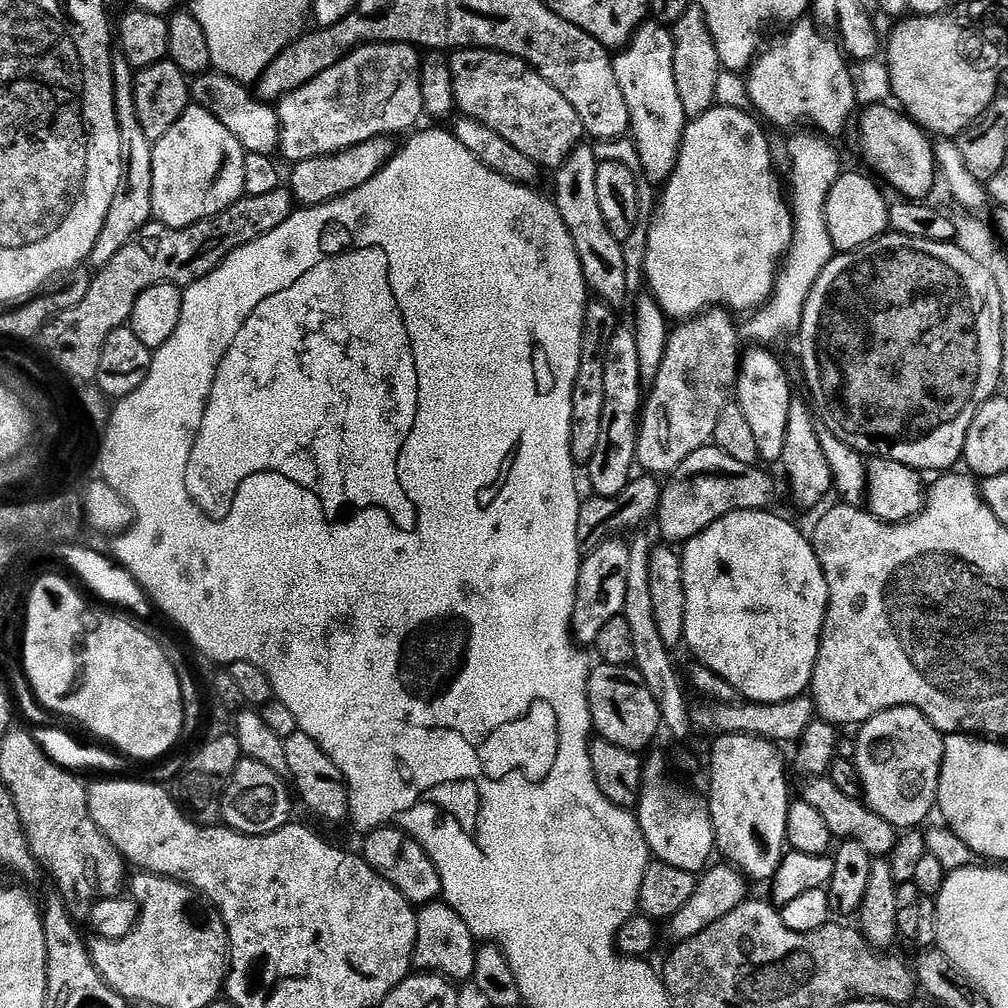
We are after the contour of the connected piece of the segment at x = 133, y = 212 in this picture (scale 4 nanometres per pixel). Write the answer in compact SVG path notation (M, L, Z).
M119 50L112 53L112 81L114 82L114 106L118 118L118 134L122 142L122 178L118 186L118 194L114 194L114 202L110 202L110 214L106 214L102 234L98 234L98 242L94 242L90 264L93 264L93 269L96 270L106 266L153 219L153 141L146 138L142 130L142 122L138 122L138 106L134 106L134 82L136 81L134 69L128 65L128 60Z

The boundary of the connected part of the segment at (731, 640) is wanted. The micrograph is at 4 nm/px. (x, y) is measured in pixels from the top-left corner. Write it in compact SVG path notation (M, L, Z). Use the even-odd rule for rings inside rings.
M775 511L762 512L735 512L724 516L714 522L702 534L683 545L680 561L682 562L682 582L686 586L686 630L684 631L684 644L693 652L699 663L706 660L728 660L728 678L730 686L738 690L738 694L745 701L754 704L773 704L793 700L795 696L803 696L809 691L812 675L818 662L820 653L820 635L824 633L824 619L828 613L828 587L822 566L818 562L816 552L812 549L811 539L803 536L794 525L780 516L775 516Z

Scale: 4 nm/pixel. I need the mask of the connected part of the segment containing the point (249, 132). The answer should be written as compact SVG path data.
M209 70L191 81L190 100L195 107L214 114L214 118L218 118L218 122L222 122L234 138L238 138L245 153L277 155L280 147L280 113L271 103L253 95L245 85L223 76L221 72Z

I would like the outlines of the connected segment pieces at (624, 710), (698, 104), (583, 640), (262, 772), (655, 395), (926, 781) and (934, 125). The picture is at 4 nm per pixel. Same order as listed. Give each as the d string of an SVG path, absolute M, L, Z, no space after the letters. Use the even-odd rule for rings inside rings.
M597 663L588 673L588 705L592 715L592 727L595 735L602 740L614 742L637 754L652 744L652 739L662 732L658 702L646 686L642 674L634 666L610 666Z
M692 2L682 18L671 29L674 42L674 82L678 86L678 98L682 98L685 117L695 118L706 114L717 103L716 91L720 88L722 65L714 38L706 24L706 14Z
M613 538L583 557L572 611L572 635L577 645L595 645L610 618L621 615L626 602L626 574L630 570L630 547Z
M244 758L228 780L220 798L220 819L233 832L243 832L246 836L265 836L290 823L293 819L292 800L294 804L294 796L285 777L270 770L270 766L262 766L262 762Z
M713 310L671 329L662 366L642 409L636 462L648 471L645 473L675 473L683 469L690 454L713 443L718 418L733 399L736 377L740 374L740 332L732 320L733 313Z
M891 708L859 725L855 766L869 808L898 830L916 830L938 804L944 736L916 708Z
M942 15L904 18L895 26L892 37L886 40L886 63L895 103L925 132L937 132L940 138L959 137L997 99L992 76L984 76L984 72L976 72L960 60L956 32L942 22Z

